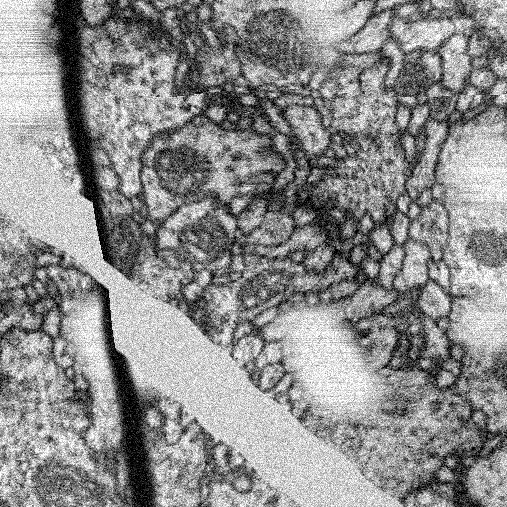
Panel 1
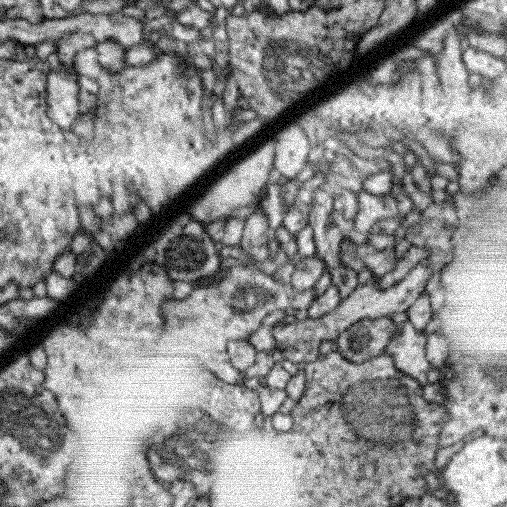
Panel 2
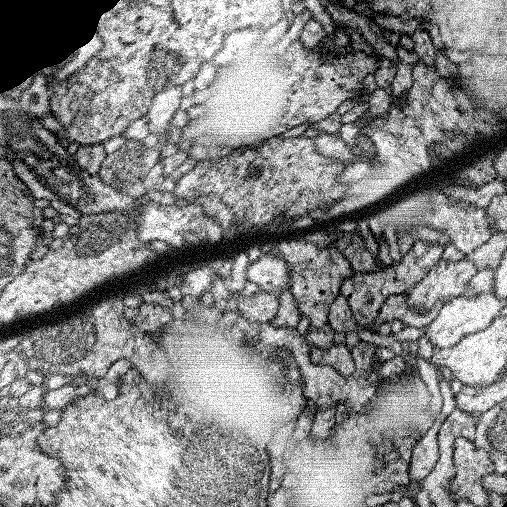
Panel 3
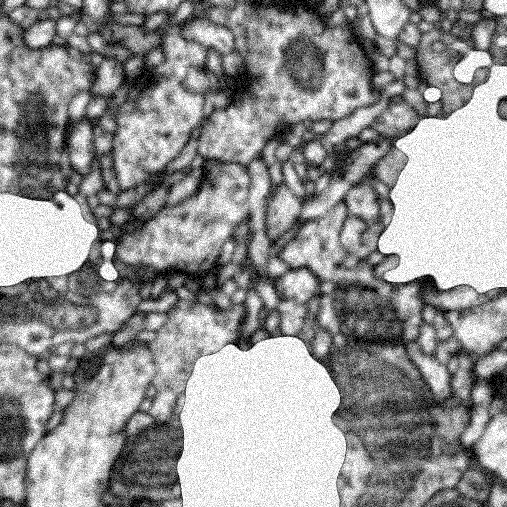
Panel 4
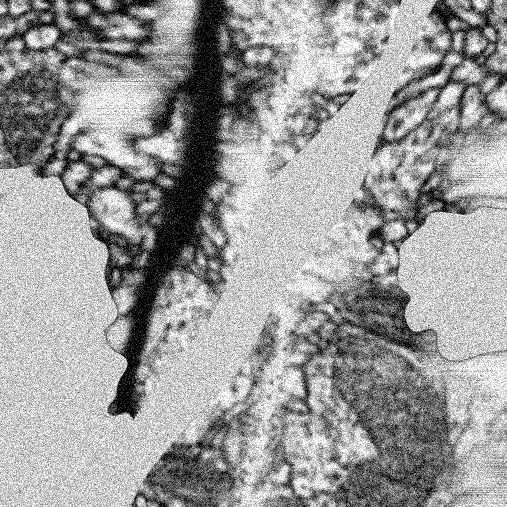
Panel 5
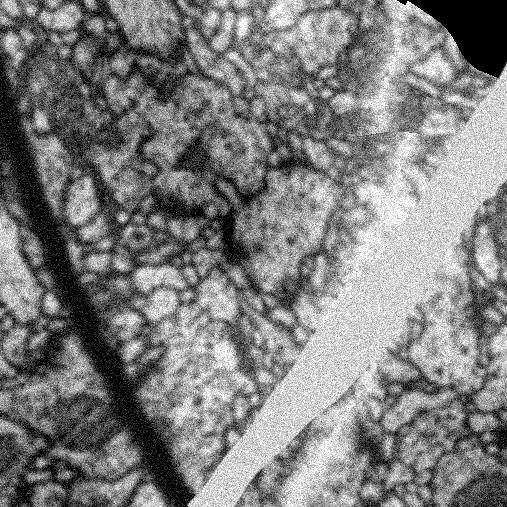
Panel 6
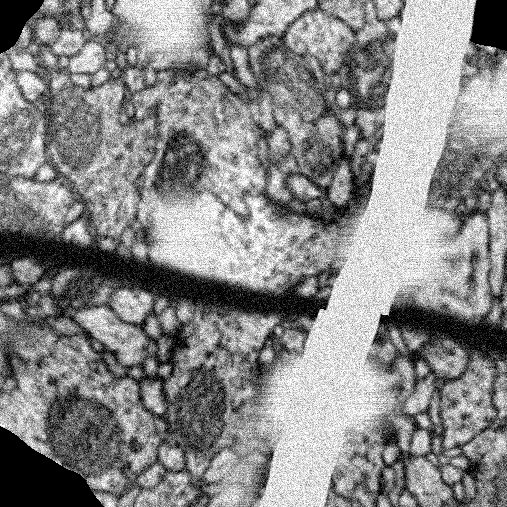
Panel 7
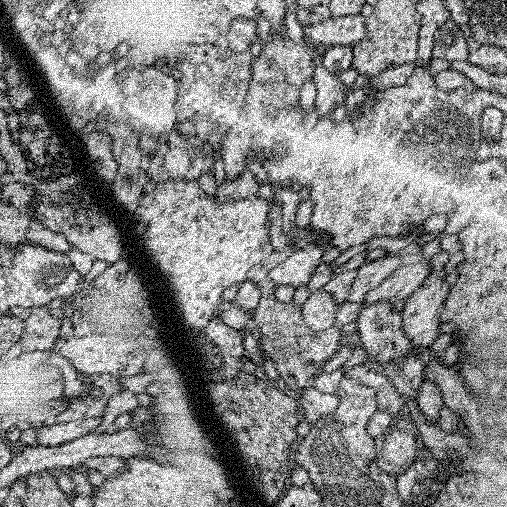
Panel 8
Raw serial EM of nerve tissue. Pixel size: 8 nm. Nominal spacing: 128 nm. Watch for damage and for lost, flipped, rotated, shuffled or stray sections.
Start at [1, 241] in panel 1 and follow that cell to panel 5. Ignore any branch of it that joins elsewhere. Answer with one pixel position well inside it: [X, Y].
[16, 89]

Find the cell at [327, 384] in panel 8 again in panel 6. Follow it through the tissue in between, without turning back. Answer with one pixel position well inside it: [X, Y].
[95, 229]

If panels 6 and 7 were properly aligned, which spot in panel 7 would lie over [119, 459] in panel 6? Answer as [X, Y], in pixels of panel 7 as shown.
[122, 474]

